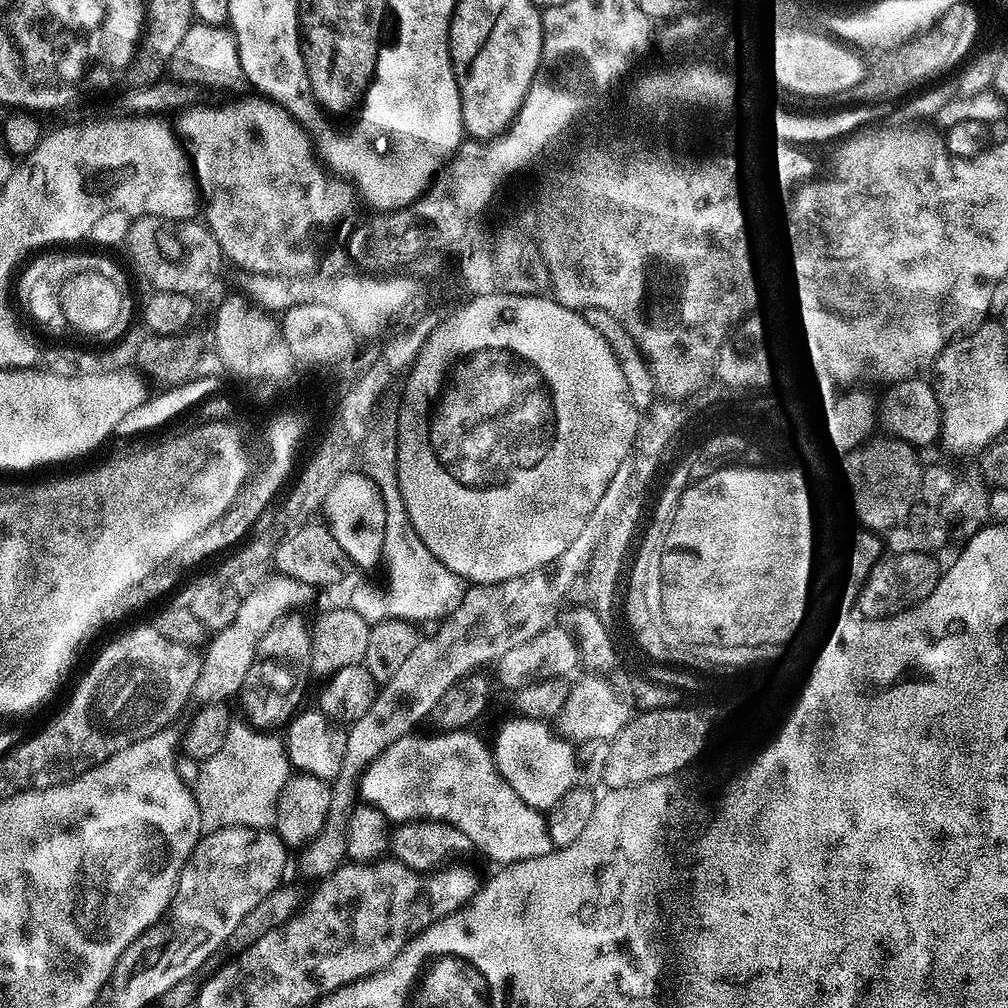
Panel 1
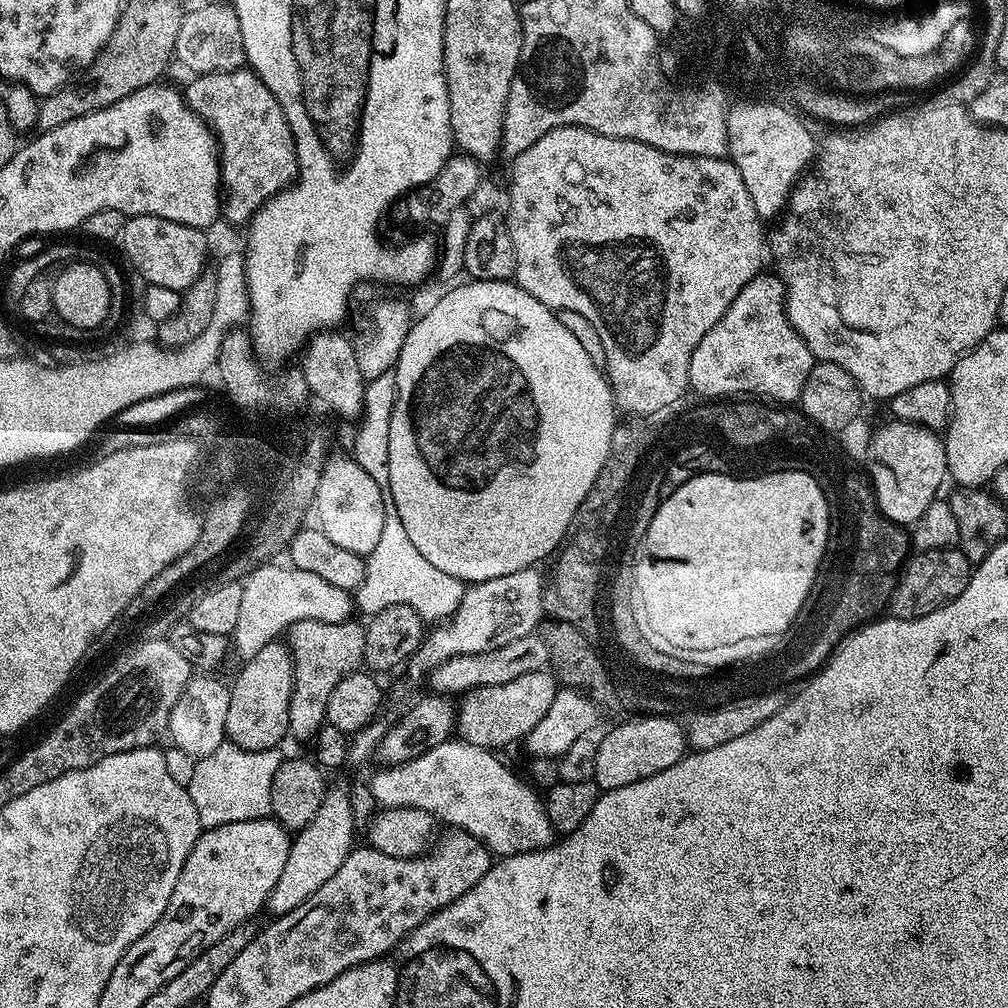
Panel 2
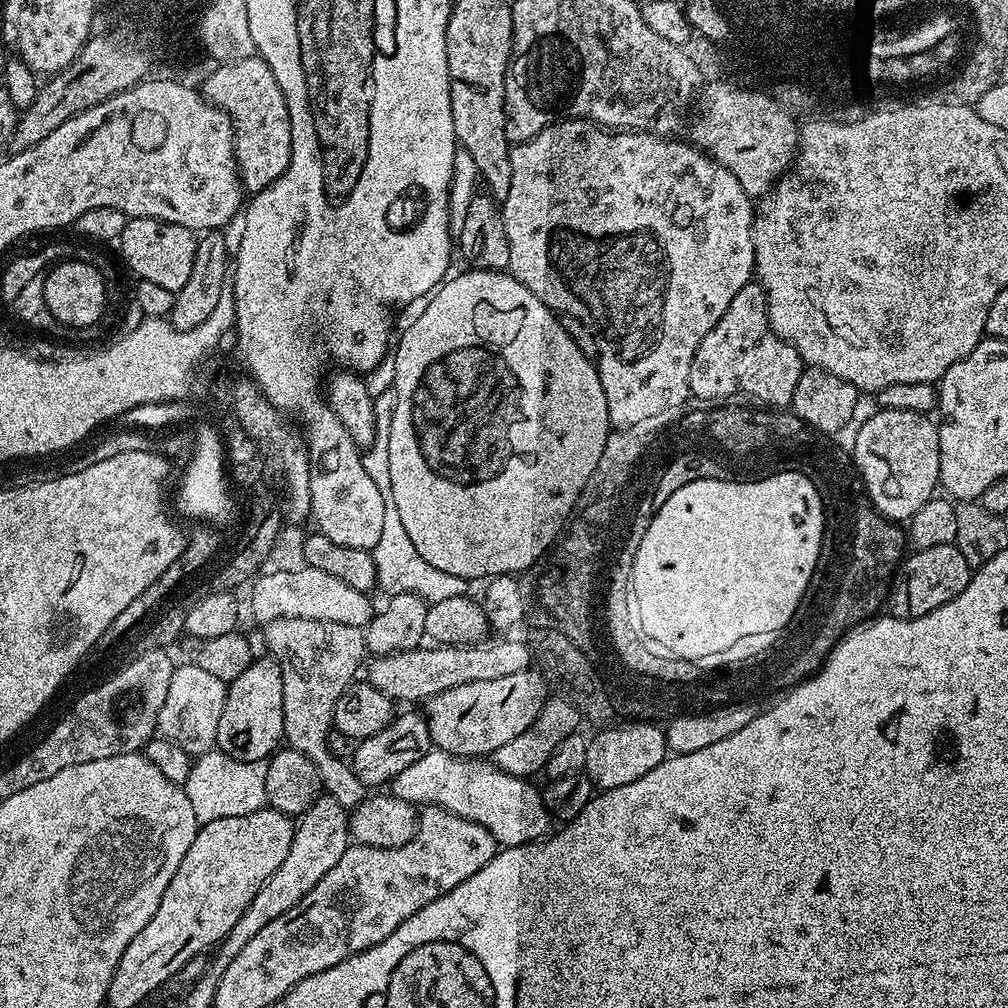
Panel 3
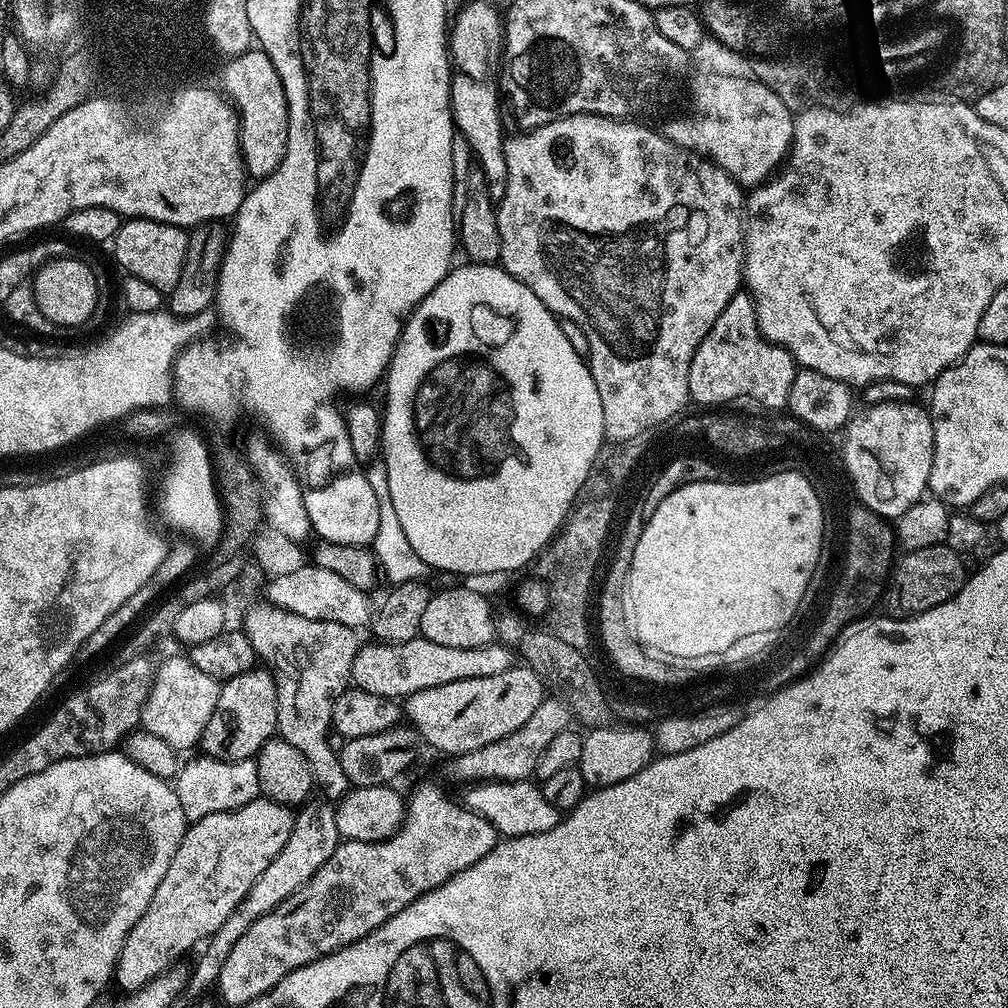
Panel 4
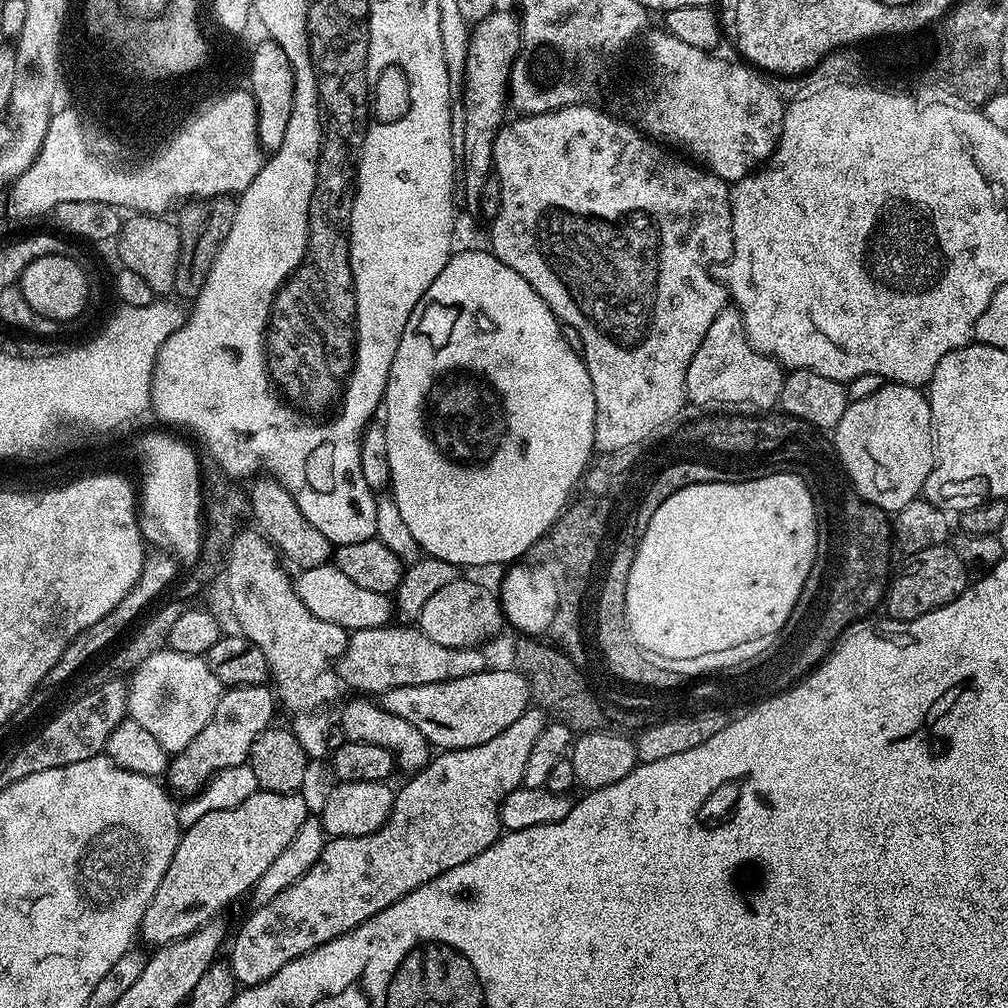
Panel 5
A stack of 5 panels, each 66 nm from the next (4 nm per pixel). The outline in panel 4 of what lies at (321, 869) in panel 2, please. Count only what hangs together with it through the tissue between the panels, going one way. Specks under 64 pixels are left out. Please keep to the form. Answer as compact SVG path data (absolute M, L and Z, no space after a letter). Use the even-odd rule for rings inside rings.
M328 802L312 803L305 803L295 813L290 838L286 838L286 846L282 846L278 858L274 858L274 862L270 862L270 866L266 866L266 870L262 870L258 882L254 882L254 886L250 886L250 890L246 890L246 898L242 898L242 902L238 902L238 906L234 906L230 918L226 918L226 922L222 922L222 926L218 926L216 933L208 937L203 945L204 953L197 958L196 965L190 968L188 981L184 984L183 999L185 1001L201 999L205 994L201 992L200 988L207 993L208 990L204 984L210 988L213 987L208 980L211 980L213 984L219 981L222 966L226 966L226 958L230 954L230 950L234 950L238 938L242 938L242 934L246 934L246 930L250 930L250 926L254 926L254 922L258 922L258 918L262 918L262 914L270 914L270 910L274 910L274 906L286 902L286 898L290 898L290 894L294 894L299 888L306 886L306 882L310 882L310 878L314 878L314 874L318 874L318 869L326 863L326 858L330 858L330 854L334 854L334 850L342 843L338 834L335 807Z

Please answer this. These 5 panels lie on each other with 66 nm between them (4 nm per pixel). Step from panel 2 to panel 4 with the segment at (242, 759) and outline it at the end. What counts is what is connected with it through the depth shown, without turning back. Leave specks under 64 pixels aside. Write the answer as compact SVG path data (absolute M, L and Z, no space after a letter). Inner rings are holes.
M211 758L199 759L189 768L188 765L181 767L174 781L176 793L182 802L182 814L186 814L189 822L206 818L206 814L232 812L261 795L258 770L252 760L217 763Z

